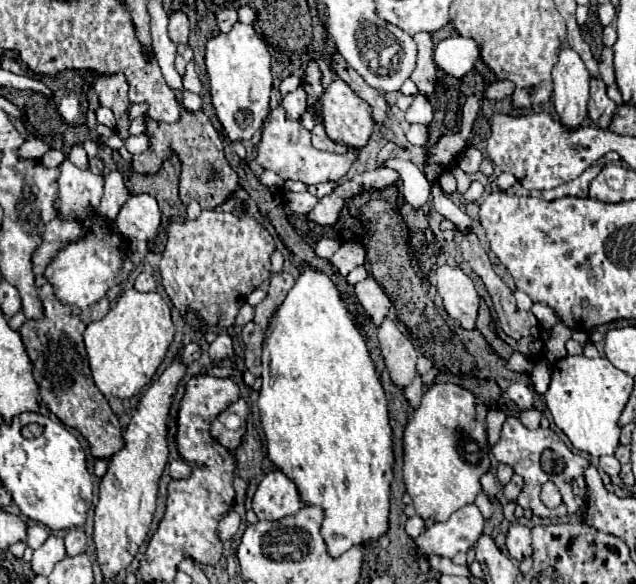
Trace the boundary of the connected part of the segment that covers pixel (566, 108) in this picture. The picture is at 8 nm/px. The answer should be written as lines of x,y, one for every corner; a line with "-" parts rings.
562,46
558,56
560,58
552,70
552,102
560,116
560,122
568,128
578,128
586,118
586,102
590,88
588,68
584,66
580,54
576,54
570,46

